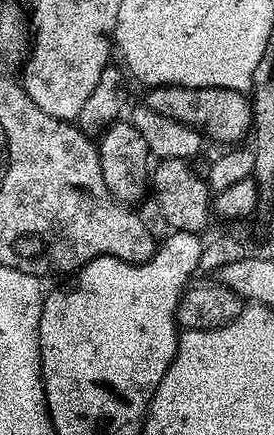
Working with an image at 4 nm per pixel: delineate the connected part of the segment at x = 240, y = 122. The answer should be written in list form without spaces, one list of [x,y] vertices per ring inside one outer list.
[[[161,85],[146,88],[145,94],[147,94],[145,105],[153,109],[153,113],[161,113],[161,117],[170,117],[172,121],[181,121],[181,125],[189,125],[210,142],[212,139],[215,143],[235,145],[252,134],[251,104],[248,96],[242,91],[230,91],[220,87]]]

